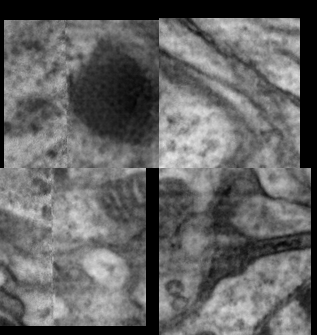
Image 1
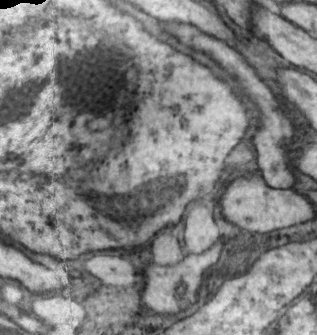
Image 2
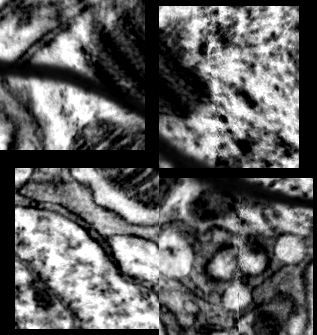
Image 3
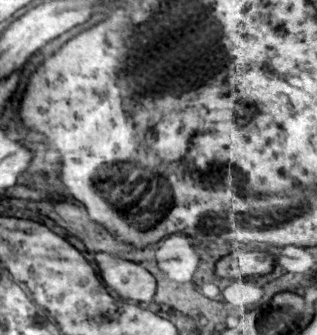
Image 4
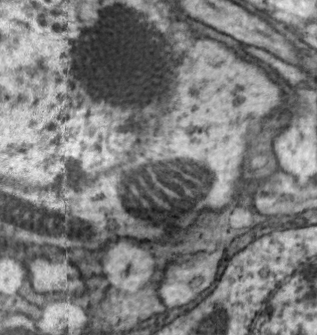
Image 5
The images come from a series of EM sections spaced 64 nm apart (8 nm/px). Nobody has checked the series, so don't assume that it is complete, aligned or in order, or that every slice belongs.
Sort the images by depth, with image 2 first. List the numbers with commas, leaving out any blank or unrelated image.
2, 1, 5, 4, 3

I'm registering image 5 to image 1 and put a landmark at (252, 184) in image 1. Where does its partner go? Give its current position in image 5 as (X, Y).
(266, 156)

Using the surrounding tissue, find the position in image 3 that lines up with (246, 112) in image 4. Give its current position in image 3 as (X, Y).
(231, 148)

